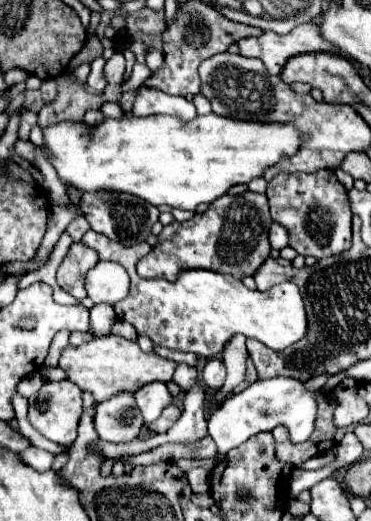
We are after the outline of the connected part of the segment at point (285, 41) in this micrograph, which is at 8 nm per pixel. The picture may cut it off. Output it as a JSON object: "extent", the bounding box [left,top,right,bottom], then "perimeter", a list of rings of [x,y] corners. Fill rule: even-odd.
{"extent":[237,23,337,75],"perimeter":[[[313,23],[299,25],[287,35],[277,35],[273,31],[265,31],[261,37],[241,39],[237,43],[239,53],[245,57],[261,59],[271,75],[279,75],[279,71],[285,65],[285,59],[289,59],[289,55],[299,55],[305,51],[321,51],[321,49],[337,53],[337,49],[331,43],[325,43],[325,39],[321,39],[319,27]]]}

